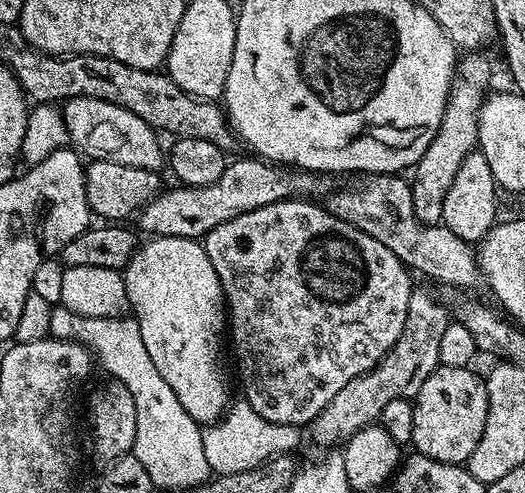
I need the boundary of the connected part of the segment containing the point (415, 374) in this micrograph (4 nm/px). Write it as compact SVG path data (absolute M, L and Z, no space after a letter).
M414 289L409 301L407 324L393 346L393 351L376 369L369 371L362 378L356 378L347 388L343 388L339 396L335 396L331 404L327 404L329 414L337 414L337 410L341 410L341 414L345 414L345 422L353 418L353 422L349 422L349 426L353 426L349 434L353 437L365 427L374 425L380 419L383 408L391 404L391 400L416 399L419 388L423 388L427 376L431 376L441 365L439 346L443 344L443 334L447 332L450 321L448 308L441 306L440 300L431 291Z

